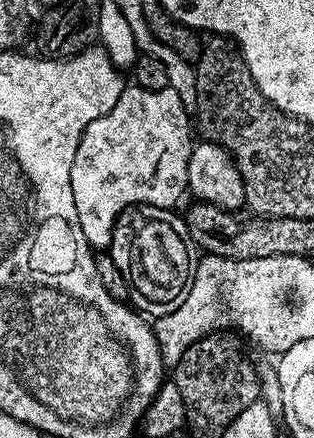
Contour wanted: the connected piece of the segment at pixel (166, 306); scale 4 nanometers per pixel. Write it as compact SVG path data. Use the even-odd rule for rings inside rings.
M132 205L115 220L115 230L111 232L109 254L124 275L125 283L130 293L130 304L138 312L148 318L164 317L181 303L185 303L185 295L189 295L191 278L195 276L197 264L197 246L189 235L189 227L182 216L179 217L171 209L162 209L152 205Z

